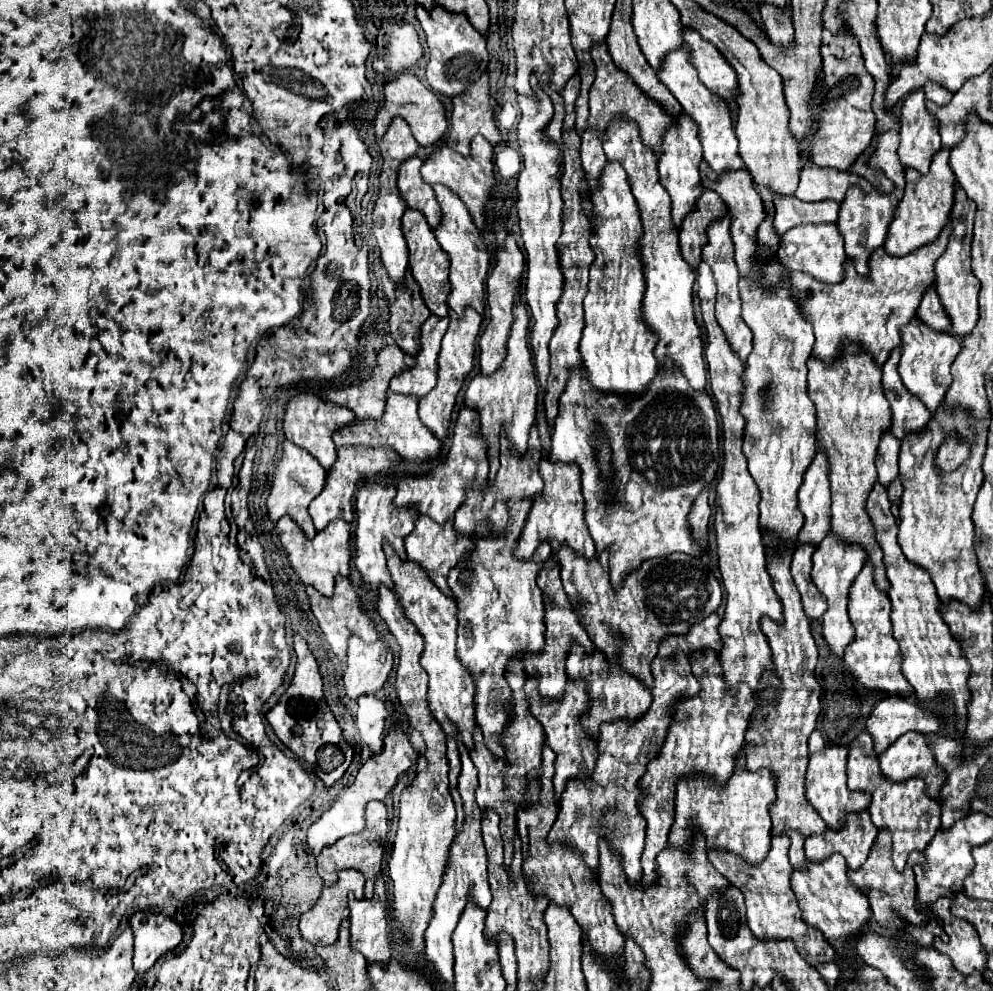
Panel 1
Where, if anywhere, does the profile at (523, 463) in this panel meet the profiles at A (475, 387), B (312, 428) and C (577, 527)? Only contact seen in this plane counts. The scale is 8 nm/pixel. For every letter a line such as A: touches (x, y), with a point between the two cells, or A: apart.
A: touches (499, 453)
B: apart
C: touches (541, 477)

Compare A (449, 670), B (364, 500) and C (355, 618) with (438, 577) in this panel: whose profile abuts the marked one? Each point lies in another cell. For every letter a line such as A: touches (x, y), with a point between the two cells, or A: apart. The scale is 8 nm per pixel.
A: touches (430, 579)
B: touches (408, 534)
C: apart

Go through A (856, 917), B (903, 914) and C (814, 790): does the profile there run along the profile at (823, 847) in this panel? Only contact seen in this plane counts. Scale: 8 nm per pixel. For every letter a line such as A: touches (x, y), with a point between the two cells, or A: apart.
A: touches (829, 856)
B: touches (871, 847)
C: touches (844, 819)

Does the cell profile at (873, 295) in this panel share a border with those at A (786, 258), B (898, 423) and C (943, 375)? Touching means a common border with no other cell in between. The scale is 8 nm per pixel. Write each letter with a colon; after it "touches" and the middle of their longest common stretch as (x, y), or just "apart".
A: touches (822, 280)
B: touches (890, 354)
C: touches (900, 329)

